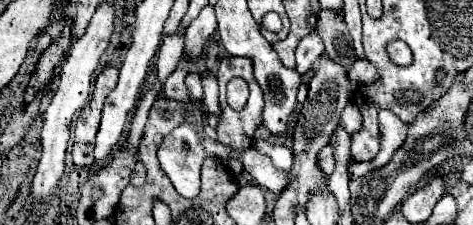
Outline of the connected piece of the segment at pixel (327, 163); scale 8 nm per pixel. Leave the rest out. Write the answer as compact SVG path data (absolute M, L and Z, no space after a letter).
M331 145L323 147L323 149L317 153L317 163L319 163L319 169L323 171L323 175L325 175L325 177L331 177L333 167L335 167L335 159L333 159L333 149L331 149Z

